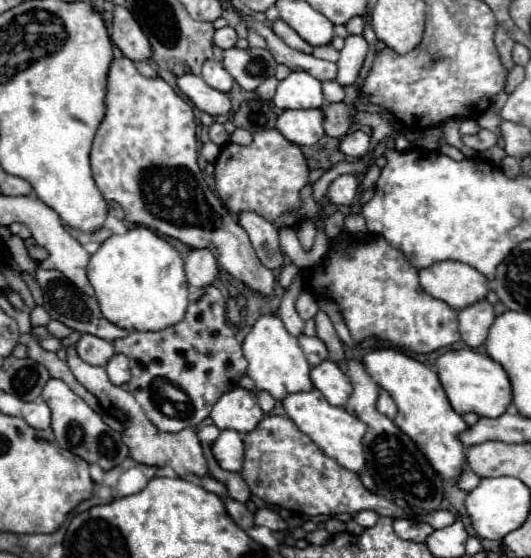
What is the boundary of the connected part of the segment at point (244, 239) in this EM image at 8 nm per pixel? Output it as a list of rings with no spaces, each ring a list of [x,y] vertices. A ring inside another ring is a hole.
[[[112,59],[106,81],[106,115],[98,125],[90,161],[94,181],[108,201],[122,205],[126,221],[150,227],[184,245],[214,251],[222,269],[262,295],[274,295],[274,275],[256,257],[246,231],[206,185],[198,167],[192,107],[160,77],[148,79],[126,59]]]

